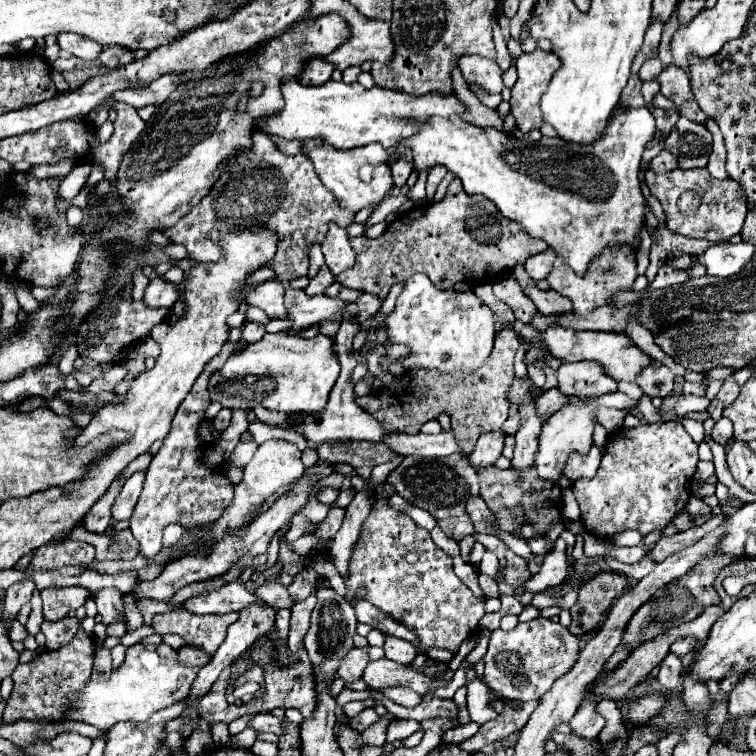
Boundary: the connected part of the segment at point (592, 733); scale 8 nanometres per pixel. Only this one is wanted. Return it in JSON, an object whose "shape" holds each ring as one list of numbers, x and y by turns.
{"shape":[[594,700,594,704,582,704,578,708,574,718,570,720,570,728,574,734,588,738,588,740,598,738,600,730,605,726,605,719,596,712,596,704,598,704,598,700]]}

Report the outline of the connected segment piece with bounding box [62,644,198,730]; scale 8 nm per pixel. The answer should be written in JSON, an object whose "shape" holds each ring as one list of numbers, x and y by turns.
{"shape":[[134,644,126,650,124,664,112,670,108,680,88,680,80,690,66,696,68,708,62,712,62,720,86,722,100,730,108,730,118,722,142,722,154,710,184,700,194,682,194,672,198,672,198,668,178,664,176,650,168,644]]}

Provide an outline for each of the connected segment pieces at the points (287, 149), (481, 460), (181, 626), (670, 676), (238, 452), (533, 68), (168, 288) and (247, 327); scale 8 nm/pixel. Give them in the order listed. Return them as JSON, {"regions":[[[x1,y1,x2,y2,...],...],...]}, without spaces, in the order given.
{"regions":[[[272,136,272,140,274,140,274,144,284,152,284,154,298,154,300,152,300,142,296,142,296,140,284,140,284,138,278,138,278,136]],[[500,430,486,432,486,434,482,434,478,438,474,452,468,456,468,462,476,470,494,466,496,460,502,456,502,448,504,448,504,436,502,436,502,432]],[[176,610,166,614,156,614,152,626,158,634,178,634,186,638,188,646,204,648,204,654,212,656,216,648,226,638,230,624,238,620,236,612,222,616,190,616,190,612]],[[668,654,666,660,660,664,660,674,658,682,664,690,668,690,672,696,680,694,680,680,682,680,682,662,678,656]],[[240,442,240,444,234,448,234,452,232,452,228,464,236,466,236,468,244,468,244,466,252,460,256,448,258,448,256,442]],[[536,48,530,54,522,54,516,62,518,80,512,88,510,114,516,126,526,134,532,128,542,126,540,96,548,88,550,76,560,68,560,58,554,52]],[[153,274,144,292,144,304,150,308,172,308,176,300,178,300,176,286]],[[246,320,240,328,242,328,242,340,246,340,246,342,260,340,260,338,262,338,262,334,266,332,266,330,264,330,264,324,250,322,250,320]]]}

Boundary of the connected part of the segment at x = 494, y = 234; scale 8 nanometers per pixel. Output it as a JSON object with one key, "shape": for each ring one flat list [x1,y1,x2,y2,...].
{"shape":[[458,178,450,182,442,202,414,206,398,214,376,240,358,236,350,242,356,250,356,262,338,274,336,282,378,298,386,298,394,284,410,278,414,272,426,272,440,290,448,290,456,282,468,282,472,286,494,284,510,276,518,264,526,264,530,256,548,248,542,240,528,236,520,224,504,218,484,196,468,196]]}

